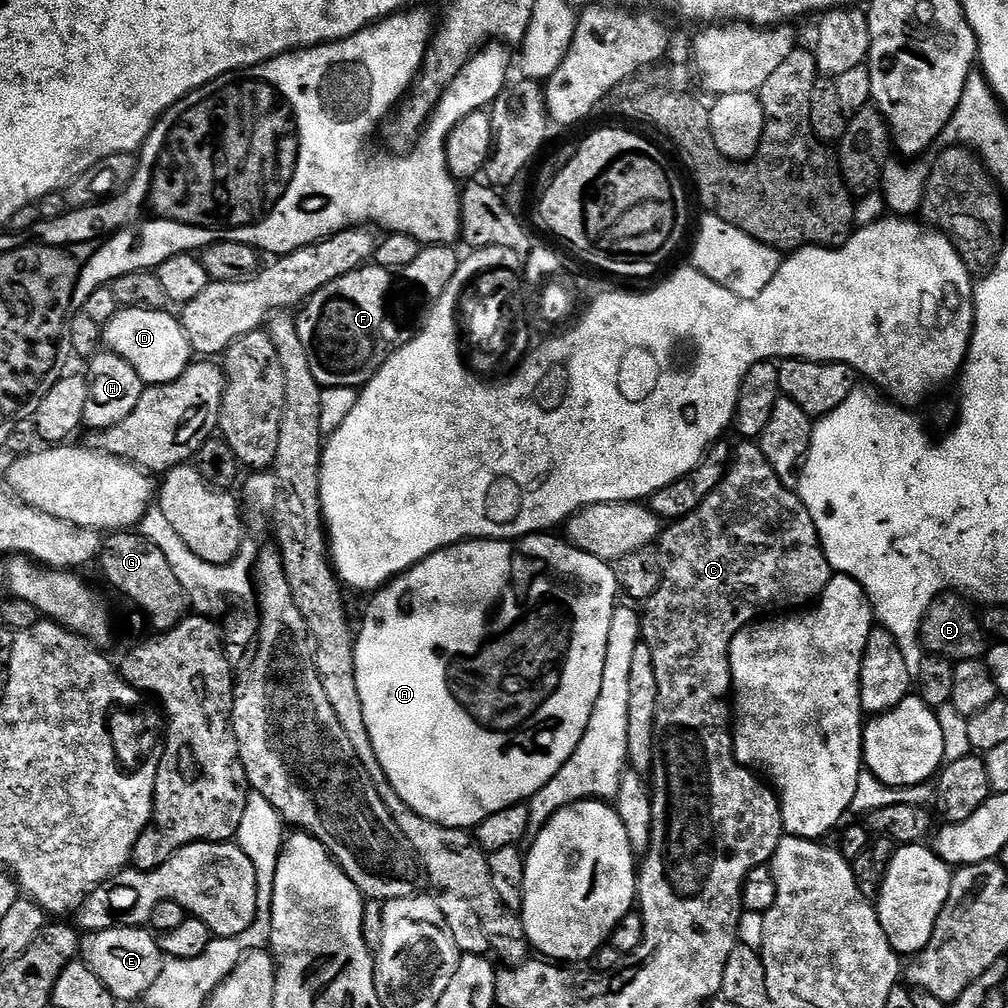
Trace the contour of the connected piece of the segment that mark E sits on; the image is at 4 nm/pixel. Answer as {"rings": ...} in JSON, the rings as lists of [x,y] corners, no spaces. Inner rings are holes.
{"rings":[[[144,926],[89,932],[80,941],[80,956],[120,1002],[147,997],[158,982],[158,974],[165,962],[159,939]]]}

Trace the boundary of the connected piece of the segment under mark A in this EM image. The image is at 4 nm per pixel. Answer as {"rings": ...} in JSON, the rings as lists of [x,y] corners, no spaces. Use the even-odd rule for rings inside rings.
{"rings":[[[533,534],[531,536],[521,536],[515,543],[512,540],[490,540],[487,538],[463,540],[460,544],[452,544],[449,548],[443,548],[434,554],[430,554],[410,570],[406,570],[402,575],[388,581],[383,588],[379,589],[369,599],[373,600],[368,604],[368,613],[364,616],[364,625],[361,628],[359,625],[356,632],[358,698],[362,700],[362,715],[366,718],[366,730],[370,732],[370,742],[374,746],[374,754],[378,754],[378,762],[382,762],[382,770],[386,774],[390,786],[394,786],[394,790],[398,790],[398,796],[402,798],[402,802],[406,802],[406,806],[410,806],[410,810],[414,810],[414,814],[422,814],[422,818],[430,818],[430,822],[438,822],[447,828],[472,830],[486,818],[490,818],[490,814],[498,814],[498,810],[506,810],[506,806],[514,806],[531,800],[535,792],[542,790],[542,786],[546,786],[546,782],[550,782],[550,778],[554,778],[554,774],[558,774],[558,770],[570,758],[570,754],[574,754],[578,742],[582,742],[582,734],[588,729],[590,714],[594,714],[594,702],[598,702],[598,693],[602,690],[602,670],[606,670],[606,646],[610,642],[610,622],[614,618],[614,610],[618,606],[618,600],[616,600],[616,592],[618,596],[616,570],[609,561],[600,560],[594,554],[586,554],[582,550],[578,550],[575,546],[569,544],[567,539],[555,540],[552,536],[555,535]]]}

